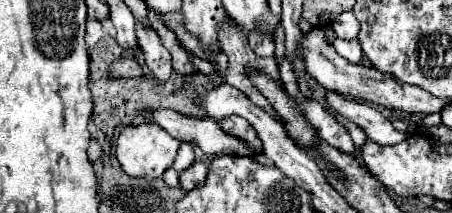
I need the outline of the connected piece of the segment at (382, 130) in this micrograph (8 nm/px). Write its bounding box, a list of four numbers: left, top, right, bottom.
[326,91,406,145]

